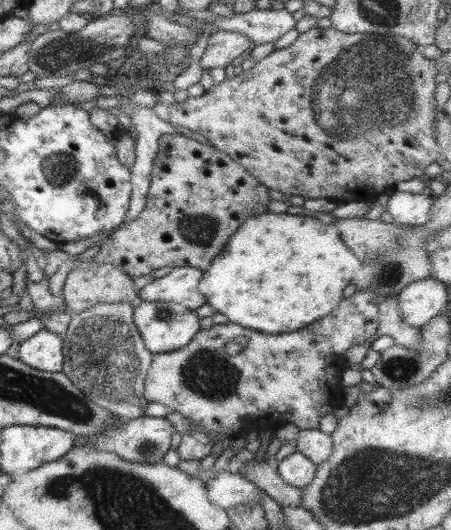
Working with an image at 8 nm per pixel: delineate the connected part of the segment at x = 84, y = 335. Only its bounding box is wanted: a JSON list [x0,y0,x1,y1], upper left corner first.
[62,302,154,423]

